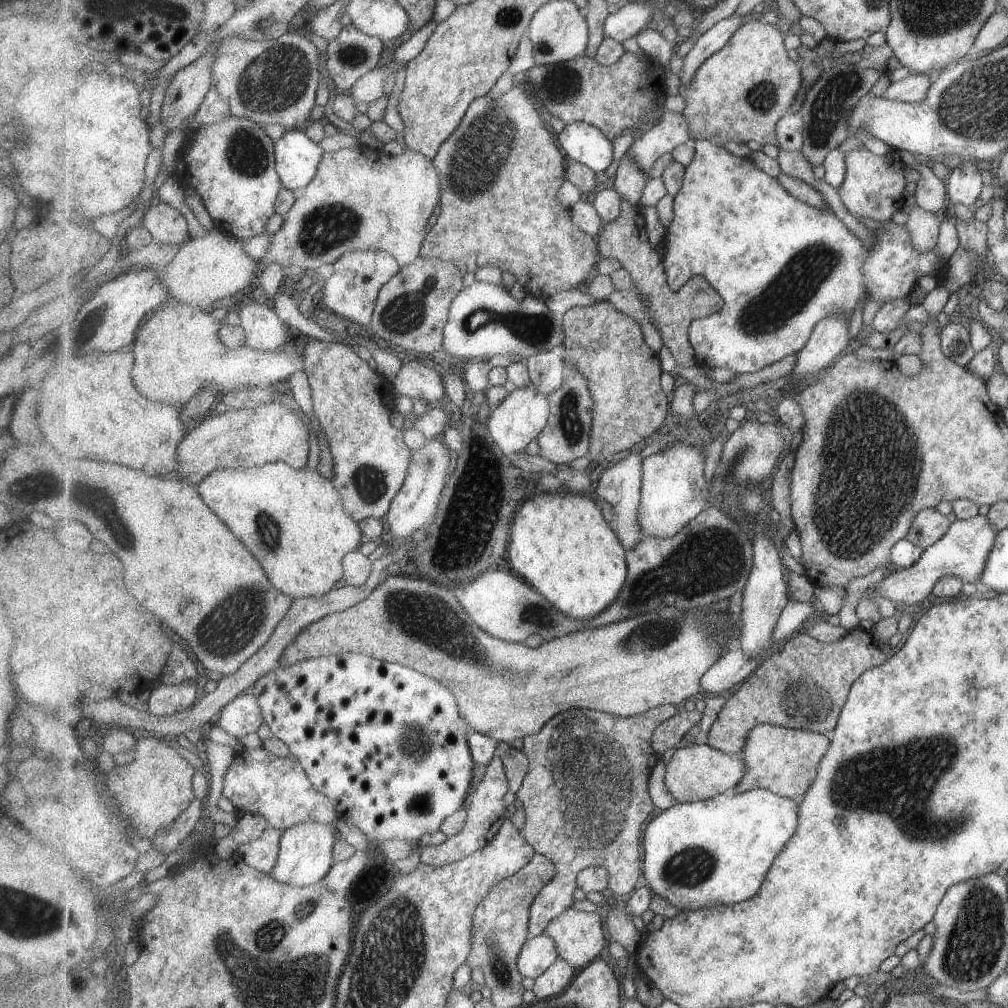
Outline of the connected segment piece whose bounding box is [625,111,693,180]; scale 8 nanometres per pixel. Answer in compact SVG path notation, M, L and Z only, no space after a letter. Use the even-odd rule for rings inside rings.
M665 111L662 115L660 121L651 127L643 136L637 136L634 139L633 144L625 153L627 157L632 159L641 170L647 174L647 178L651 180L648 176L651 172L651 168L655 166L655 162L663 156L666 152L672 153L677 146L683 143L691 141L690 136L693 135L688 127L687 117L682 114L673 114L673 112Z

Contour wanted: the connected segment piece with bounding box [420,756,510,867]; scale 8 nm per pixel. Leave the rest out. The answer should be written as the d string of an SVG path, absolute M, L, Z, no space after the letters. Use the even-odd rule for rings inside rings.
M496 756L489 764L484 779L478 784L472 795L468 817L463 830L459 834L448 837L444 843L441 843L441 846L425 845L420 853L422 862L431 866L442 867L443 865L467 858L470 854L485 846L492 838L495 838L506 819L507 806L505 806L503 798L509 791L510 782L503 759Z

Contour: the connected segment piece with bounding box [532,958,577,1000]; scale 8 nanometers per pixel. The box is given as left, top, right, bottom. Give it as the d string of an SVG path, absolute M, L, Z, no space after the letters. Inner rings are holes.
M557 959L539 978L535 979L533 992L536 1000L550 999L563 994L568 986L574 981L575 966L568 960Z

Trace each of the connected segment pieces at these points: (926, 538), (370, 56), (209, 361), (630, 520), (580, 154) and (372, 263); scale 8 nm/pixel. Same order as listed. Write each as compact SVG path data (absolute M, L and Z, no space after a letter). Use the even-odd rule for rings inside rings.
M923 509L912 518L904 539L924 550L939 541L950 524L937 509Z
M351 23L344 26L339 36L328 43L326 46L328 55L326 68L339 91L350 92L352 86L361 77L386 60L384 42L382 38L365 34Z
M171 302L151 312L134 340L136 361L132 368L132 379L137 390L149 400L182 408L205 387L212 387L217 392L235 392L243 388L273 386L277 381L287 379L300 368L303 370L304 353L291 342L283 351L262 351L249 347L232 349L225 346L221 340L222 327L222 322L215 318L214 312L204 310L197 305Z
M639 453L626 455L623 460L604 471L595 489L599 500L607 501L614 506L616 513L611 525L627 551L634 549L643 540L638 522L638 508L642 499L643 463L644 460Z
M588 122L569 123L556 137L569 159L587 165L595 172L607 170L613 162L613 142L604 130Z
M356 250L345 253L332 267L334 271L323 287L323 304L335 314L362 325L368 332L379 293L385 283L391 281L402 269L400 262L387 251Z

